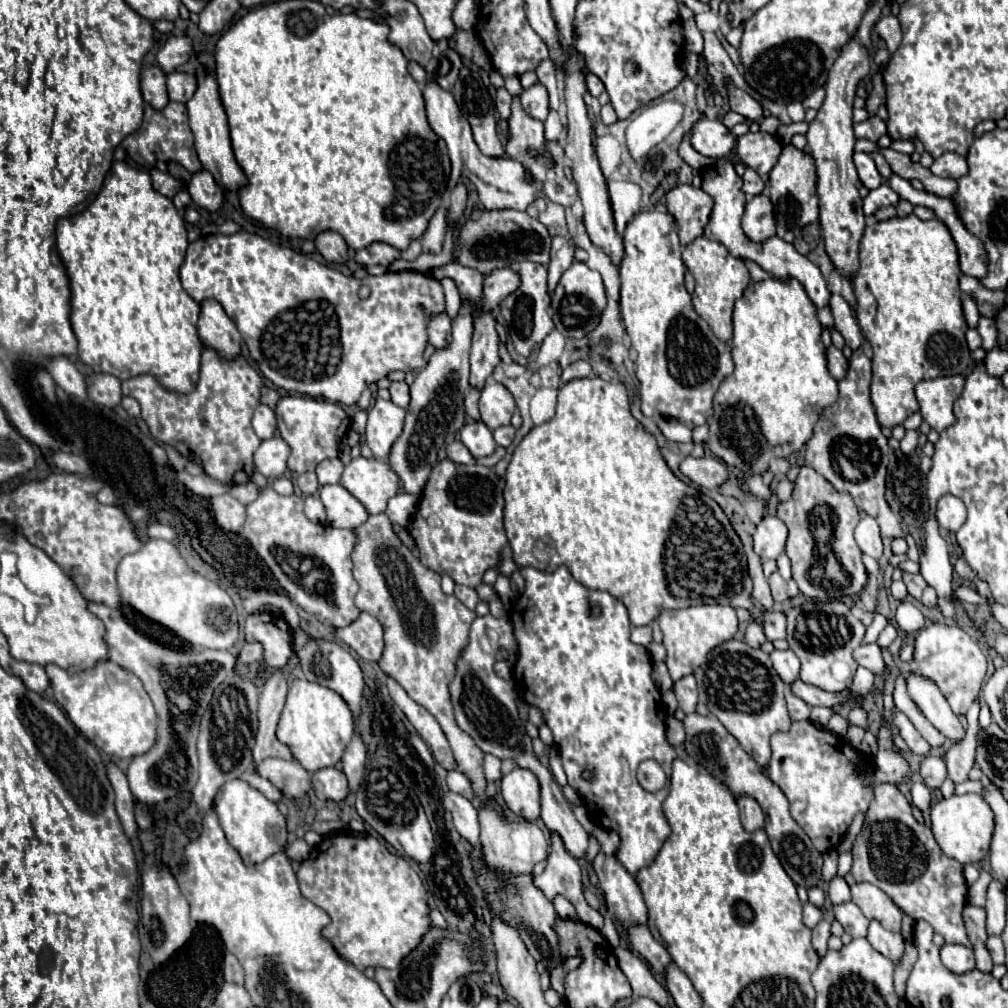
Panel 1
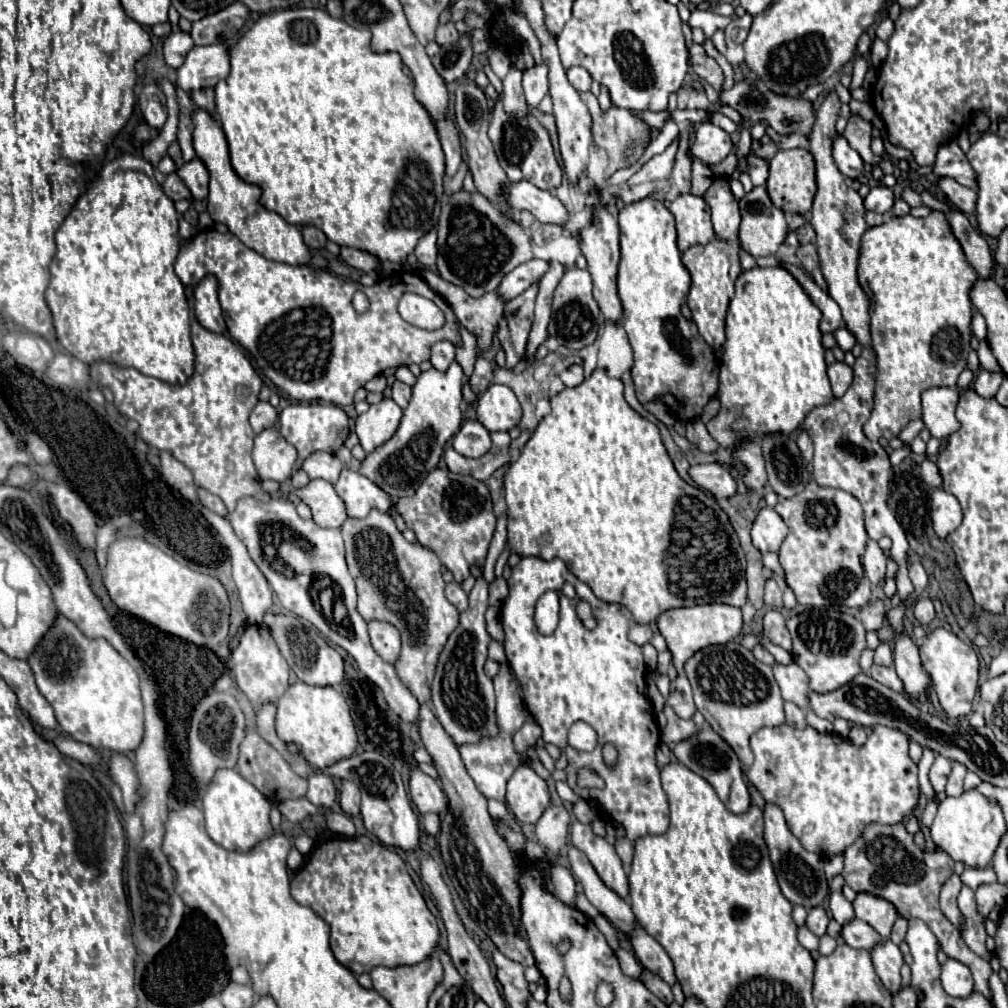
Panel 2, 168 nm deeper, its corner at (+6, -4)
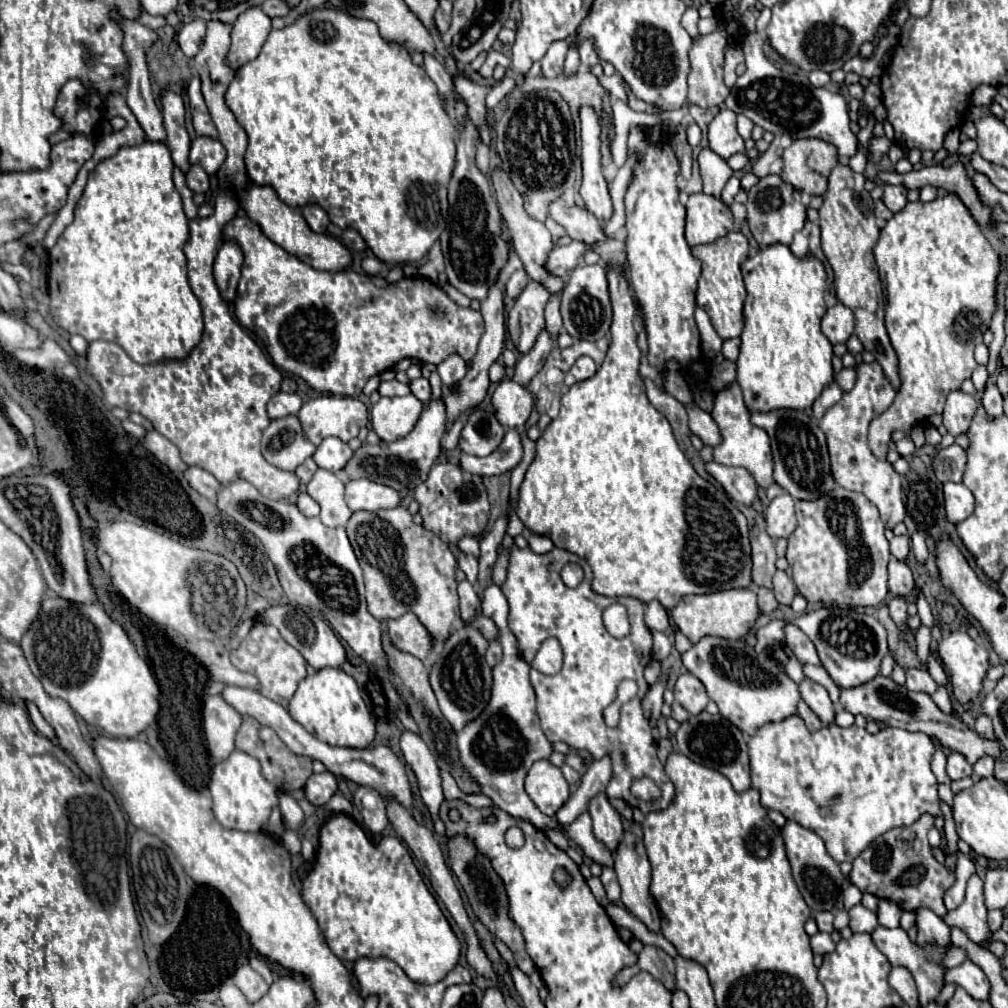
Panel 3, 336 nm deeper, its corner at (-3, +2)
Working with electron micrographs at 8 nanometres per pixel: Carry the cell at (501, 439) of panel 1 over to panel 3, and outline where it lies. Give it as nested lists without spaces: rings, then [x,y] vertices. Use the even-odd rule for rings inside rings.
[[[507,430],[503,442],[495,452],[491,452],[485,458],[461,454],[461,468],[465,472],[477,474],[477,476],[495,476],[503,472],[511,472],[523,458],[523,446],[521,436],[517,430]]]

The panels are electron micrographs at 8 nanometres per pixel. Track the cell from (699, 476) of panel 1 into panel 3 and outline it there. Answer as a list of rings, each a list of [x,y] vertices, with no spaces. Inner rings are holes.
[[[707,462],[705,468],[735,502],[751,506],[757,498],[757,482],[745,468],[723,466],[719,462]]]

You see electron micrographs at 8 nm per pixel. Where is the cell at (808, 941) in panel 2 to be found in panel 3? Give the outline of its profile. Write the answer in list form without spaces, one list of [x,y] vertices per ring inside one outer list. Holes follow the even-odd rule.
[[[817,932],[817,934],[811,938],[811,950],[813,950],[813,954],[821,954],[821,956],[831,954],[831,952],[835,950],[835,942],[831,940],[829,934]]]

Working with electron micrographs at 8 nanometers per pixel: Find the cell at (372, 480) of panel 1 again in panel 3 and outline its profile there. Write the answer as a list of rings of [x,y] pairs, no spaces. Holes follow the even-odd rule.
[[[361,478],[345,484],[345,500],[351,510],[375,512],[381,508],[395,508],[399,504],[399,494],[389,486]]]

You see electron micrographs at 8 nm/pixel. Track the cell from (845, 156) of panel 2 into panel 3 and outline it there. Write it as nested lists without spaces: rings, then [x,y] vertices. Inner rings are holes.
[[[749,32],[745,36],[743,42],[743,54],[745,54],[745,74],[737,78],[737,84],[731,88],[729,98],[725,100],[725,106],[729,110],[733,110],[735,114],[745,114],[753,124],[761,126],[763,130],[769,130],[771,134],[787,134],[797,140],[797,138],[821,138],[825,142],[831,142],[833,146],[837,146],[839,156],[843,160],[851,158],[857,152],[857,136],[851,132],[849,128],[849,114],[847,114],[847,102],[839,92],[829,92],[827,88],[813,88],[807,72],[803,70],[781,70],[779,66],[775,66],[763,52],[765,46],[765,38],[759,32]]]

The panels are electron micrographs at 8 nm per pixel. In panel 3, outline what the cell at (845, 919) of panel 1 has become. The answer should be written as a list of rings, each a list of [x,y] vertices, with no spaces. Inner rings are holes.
[[[879,926],[871,936],[873,936],[873,942],[877,944],[877,948],[887,956],[891,966],[903,966],[903,968],[907,968],[913,974],[917,990],[919,990],[921,1006],[925,1006],[927,1002],[933,1002],[939,996],[939,992],[943,990],[943,984],[945,984],[943,982],[943,974],[947,972],[947,968],[943,966],[943,958],[947,954],[949,946],[937,946],[937,944],[919,946],[919,944],[909,940],[909,936],[907,936],[907,932],[903,928],[887,930],[887,928]]]

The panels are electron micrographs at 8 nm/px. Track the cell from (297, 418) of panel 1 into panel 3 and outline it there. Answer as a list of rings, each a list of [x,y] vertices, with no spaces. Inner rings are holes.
[[[332,394],[305,402],[297,416],[315,446],[327,436],[349,442],[369,422],[367,406],[359,398]]]

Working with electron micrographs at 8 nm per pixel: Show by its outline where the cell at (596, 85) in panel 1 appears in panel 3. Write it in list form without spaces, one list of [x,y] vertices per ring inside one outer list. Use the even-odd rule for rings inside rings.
[[[587,38],[587,40],[581,42],[579,54],[581,54],[581,64],[585,64],[585,66],[589,66],[589,68],[599,62],[599,56],[597,56],[597,52],[595,52],[595,48],[593,48],[593,38]]]

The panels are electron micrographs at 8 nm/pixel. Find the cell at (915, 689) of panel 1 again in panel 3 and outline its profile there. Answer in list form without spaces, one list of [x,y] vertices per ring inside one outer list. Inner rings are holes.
[[[893,598],[889,602],[889,610],[891,610],[891,618],[895,620],[895,624],[903,630],[903,622],[907,620],[907,602],[903,598]]]

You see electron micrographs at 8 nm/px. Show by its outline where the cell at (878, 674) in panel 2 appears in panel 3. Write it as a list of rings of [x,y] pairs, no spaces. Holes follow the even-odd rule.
[[[909,668],[907,670],[907,682],[905,682],[907,690],[913,692],[925,692],[925,694],[933,694],[937,690],[937,682],[925,672],[925,670],[917,670],[917,668]]]

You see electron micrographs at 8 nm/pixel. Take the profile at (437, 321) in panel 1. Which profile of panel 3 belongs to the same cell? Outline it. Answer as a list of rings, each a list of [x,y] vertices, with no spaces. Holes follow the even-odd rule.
[[[453,354],[451,358],[447,358],[443,364],[437,366],[437,372],[441,376],[441,382],[445,388],[453,386],[455,382],[459,382],[465,374],[467,374],[467,366],[463,362],[463,358],[459,358],[457,354]]]

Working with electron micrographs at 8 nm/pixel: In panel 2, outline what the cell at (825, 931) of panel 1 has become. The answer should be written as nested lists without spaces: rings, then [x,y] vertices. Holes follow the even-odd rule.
[[[814,906],[808,910],[808,918],[806,918],[806,926],[812,934],[816,936],[824,936],[826,934],[826,926],[828,926],[828,916],[824,912],[822,906]]]

